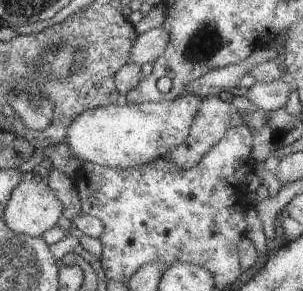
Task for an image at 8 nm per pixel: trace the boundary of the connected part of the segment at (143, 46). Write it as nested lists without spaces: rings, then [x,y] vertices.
[[[164,25],[140,34],[131,50],[130,60],[140,66],[154,62],[166,50],[169,40],[170,31]]]

